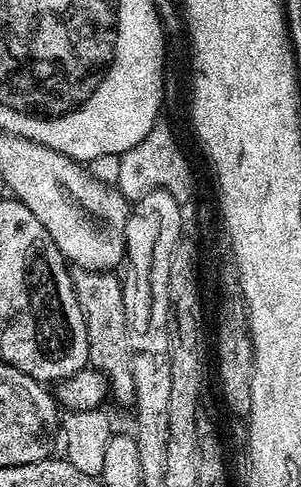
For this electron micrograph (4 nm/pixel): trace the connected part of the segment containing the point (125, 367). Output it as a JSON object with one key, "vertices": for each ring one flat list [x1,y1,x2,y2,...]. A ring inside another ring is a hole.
{"vertices":[[79,271,74,274,75,294,85,321,90,368,99,370,107,378,113,397,121,404,130,406,135,399,135,384,131,374,129,331,125,315,123,282,111,271],[115,276,115,277,114,277]]}

